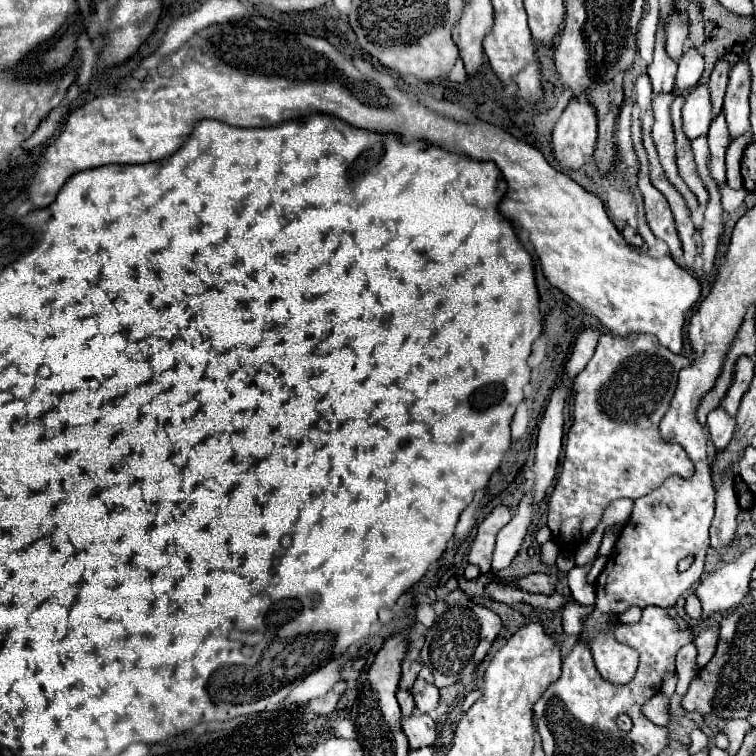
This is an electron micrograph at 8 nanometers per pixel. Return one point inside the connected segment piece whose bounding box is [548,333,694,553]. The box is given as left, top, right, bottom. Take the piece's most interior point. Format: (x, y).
(614, 449)

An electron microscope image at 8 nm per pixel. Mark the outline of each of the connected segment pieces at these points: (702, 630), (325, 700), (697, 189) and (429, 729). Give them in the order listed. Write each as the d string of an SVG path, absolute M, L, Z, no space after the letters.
M712 619L710 621L702 621L702 627L694 627L694 645L698 647L696 665L698 665L700 671L714 657L716 645L718 645L718 637L720 637L720 627Z
M344 681L336 683L324 697L312 699L310 703L306 703L304 705L304 711L306 713L316 713L316 715L330 715L336 709L336 703L338 703L340 695L344 693L344 689L346 689L346 683Z
M678 95L670 107L670 115L672 115L672 125L674 125L674 135L676 135L676 163L678 163L678 173L684 179L684 183L690 187L690 191L696 195L698 203L704 207L708 201L708 191L702 185L702 181L698 179L696 167L694 167L694 157L690 151L690 141L686 139L684 131L682 131L682 117L680 117L680 109L682 109L684 97Z
M414 711L412 715L402 719L402 729L410 741L410 749L432 745L436 739L436 727L430 715Z

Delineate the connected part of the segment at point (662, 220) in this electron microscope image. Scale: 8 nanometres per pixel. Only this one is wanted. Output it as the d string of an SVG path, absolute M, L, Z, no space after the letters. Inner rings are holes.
M638 119L632 123L632 145L634 145L636 157L640 161L638 189L642 191L642 197L644 197L646 221L648 221L652 233L668 245L670 255L674 259L678 259L678 257L682 257L682 243L678 239L678 233L676 233L674 219L672 219L670 207L666 203L666 197L648 179L648 159L646 159L646 151L644 151L644 145L642 145L642 129L640 129Z

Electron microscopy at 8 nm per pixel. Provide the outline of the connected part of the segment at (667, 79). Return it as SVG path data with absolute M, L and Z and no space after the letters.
M662 23L658 25L656 33L656 47L654 47L654 61L648 67L648 77L652 81L654 95L658 93L672 93L674 91L674 77L676 77L676 63L664 51L664 37L662 37Z

